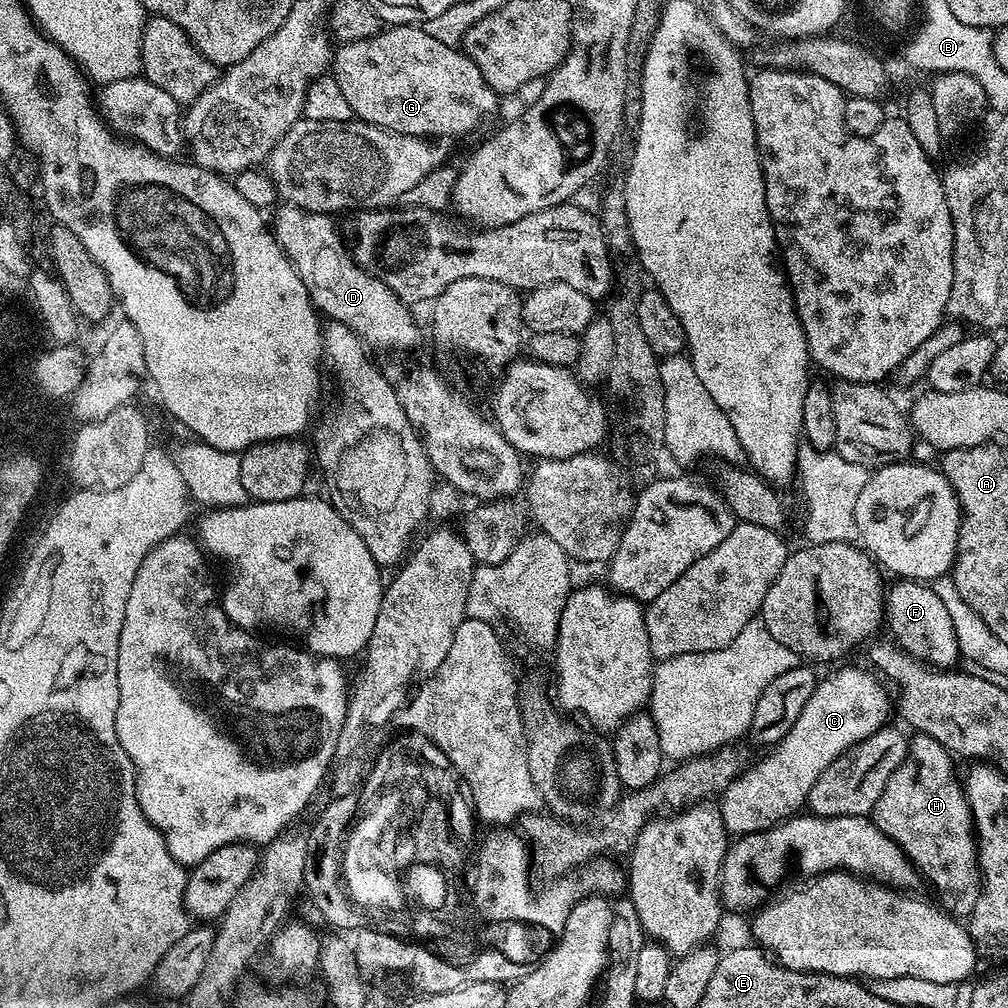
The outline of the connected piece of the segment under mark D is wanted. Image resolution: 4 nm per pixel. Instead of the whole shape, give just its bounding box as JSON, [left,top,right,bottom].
[270,202,420,352]

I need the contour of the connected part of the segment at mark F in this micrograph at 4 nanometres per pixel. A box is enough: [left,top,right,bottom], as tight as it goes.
[885,578,961,668]

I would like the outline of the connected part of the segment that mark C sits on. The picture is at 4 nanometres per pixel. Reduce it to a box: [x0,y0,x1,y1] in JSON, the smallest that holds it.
[718,664,884,838]

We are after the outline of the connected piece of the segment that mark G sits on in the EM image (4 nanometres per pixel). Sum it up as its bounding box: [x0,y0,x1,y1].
[331,24,498,138]

